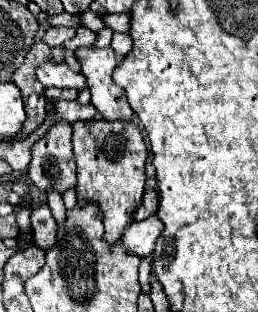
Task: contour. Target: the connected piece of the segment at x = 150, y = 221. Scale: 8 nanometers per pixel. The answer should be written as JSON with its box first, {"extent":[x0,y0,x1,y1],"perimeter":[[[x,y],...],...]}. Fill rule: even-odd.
{"extent":[121,215,163,257],"perimeter":[[[153,215],[153,217],[147,217],[143,221],[131,223],[125,229],[121,243],[125,245],[129,255],[149,257],[153,247],[155,247],[155,239],[161,235],[161,231],[163,231],[163,223]]]}

